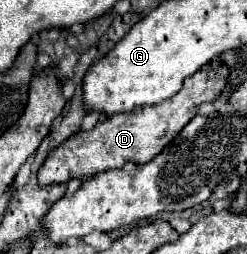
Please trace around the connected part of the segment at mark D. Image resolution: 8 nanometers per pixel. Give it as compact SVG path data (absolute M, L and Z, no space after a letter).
M211 61L195 75L185 79L183 89L161 105L149 105L149 109L137 109L137 113L121 113L121 117L107 117L99 121L91 131L79 131L71 135L63 145L49 153L39 169L39 183L65 183L75 177L93 177L107 169L121 169L127 161L147 163L197 115L201 103L215 101L225 89L229 79L229 67L221 61Z

